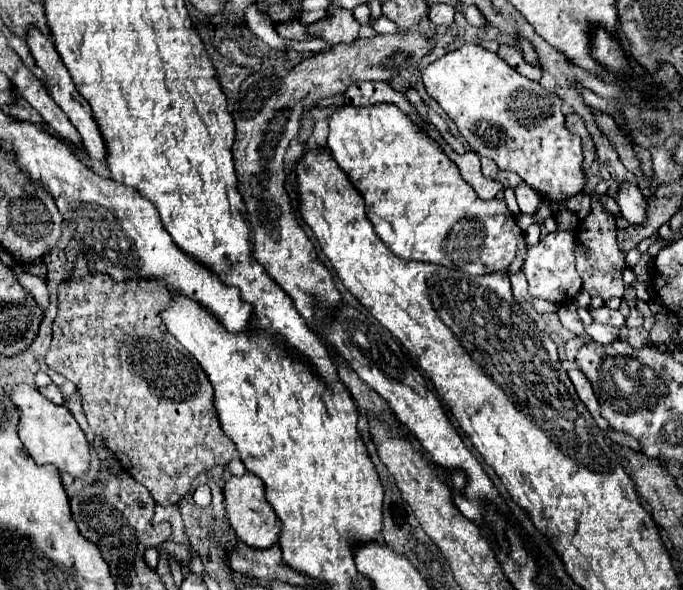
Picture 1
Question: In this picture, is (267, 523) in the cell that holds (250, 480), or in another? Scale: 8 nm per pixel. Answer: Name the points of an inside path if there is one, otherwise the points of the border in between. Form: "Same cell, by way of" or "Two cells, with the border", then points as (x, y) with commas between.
Same cell, by way of (250, 503), (271, 517)

